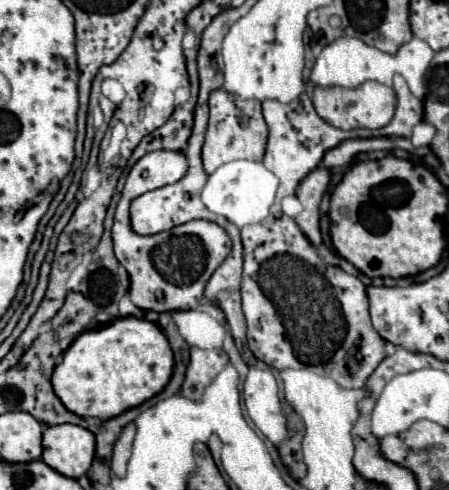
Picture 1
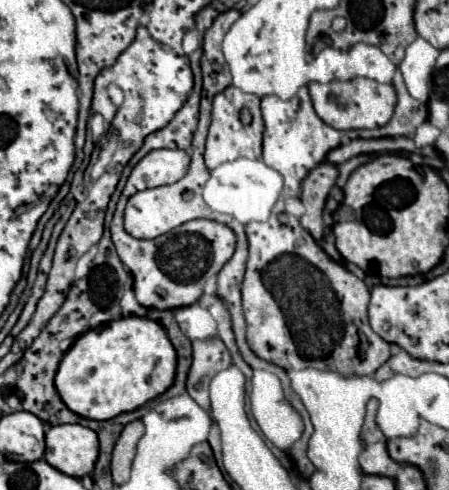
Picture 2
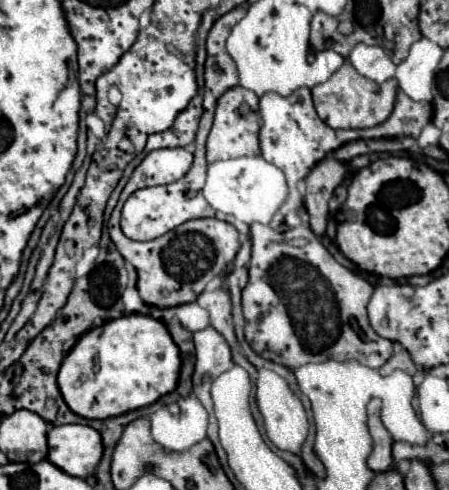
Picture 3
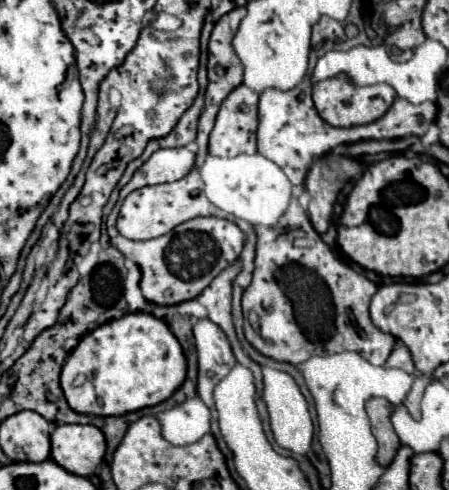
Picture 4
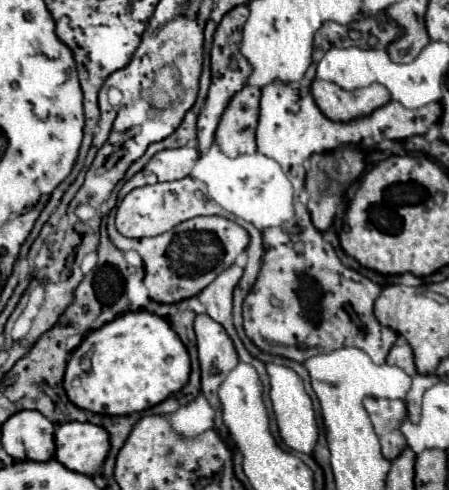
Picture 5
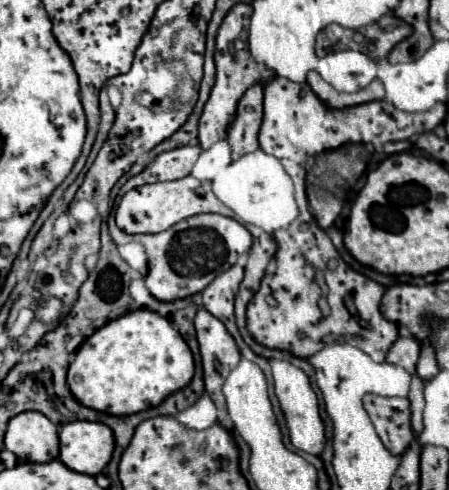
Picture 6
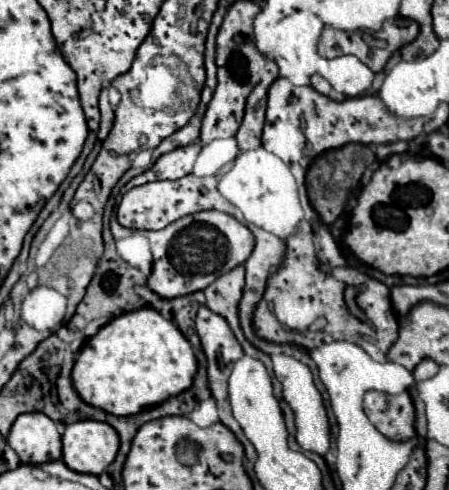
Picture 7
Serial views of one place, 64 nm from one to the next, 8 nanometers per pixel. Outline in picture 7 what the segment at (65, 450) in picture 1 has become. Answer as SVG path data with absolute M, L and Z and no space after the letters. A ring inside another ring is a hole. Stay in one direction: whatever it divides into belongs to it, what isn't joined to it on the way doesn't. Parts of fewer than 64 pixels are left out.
M80 420L66 426L62 434L62 460L68 468L84 474L102 474L120 448L118 432L98 420Z

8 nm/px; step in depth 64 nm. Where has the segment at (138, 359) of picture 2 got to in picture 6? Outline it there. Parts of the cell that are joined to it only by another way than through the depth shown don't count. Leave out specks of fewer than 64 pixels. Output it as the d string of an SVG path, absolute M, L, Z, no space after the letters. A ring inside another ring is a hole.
M140 308L108 322L106 326L102 326L90 338L84 340L84 344L78 348L70 364L68 386L76 396L76 400L80 400L84 406L112 416L128 416L158 406L164 398L188 386L192 376L194 376L194 356L184 338L180 336L180 332L174 330L170 322L160 314Z

